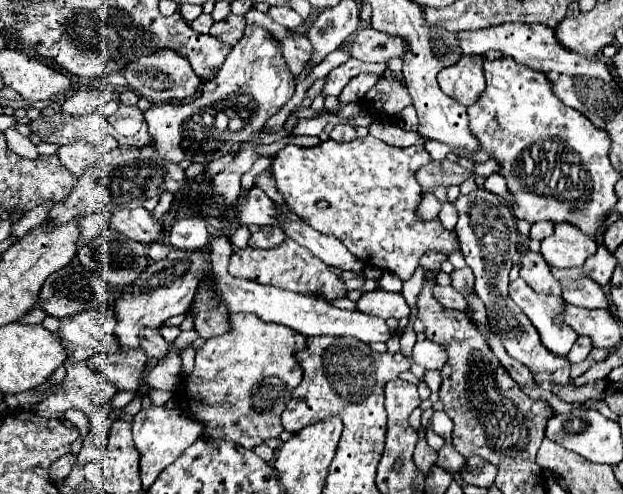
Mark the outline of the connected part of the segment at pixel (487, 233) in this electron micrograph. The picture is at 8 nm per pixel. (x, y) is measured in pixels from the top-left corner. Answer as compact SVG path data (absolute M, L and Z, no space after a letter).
M475 189L469 195L459 195L453 205L459 213L455 233L465 261L475 273L475 291L487 307L491 331L501 337L507 353L529 367L531 373L555 373L557 369L569 365L567 357L555 357L555 353L547 353L547 349L543 349L537 329L531 325L531 321L527 321L525 313L511 301L507 293L509 271L513 259L517 257L517 227L509 205L505 205L497 195L485 189Z

